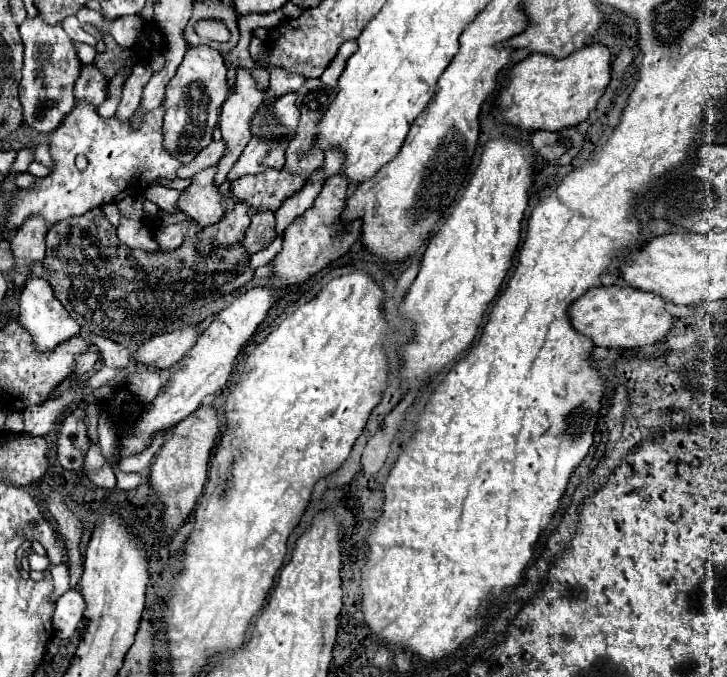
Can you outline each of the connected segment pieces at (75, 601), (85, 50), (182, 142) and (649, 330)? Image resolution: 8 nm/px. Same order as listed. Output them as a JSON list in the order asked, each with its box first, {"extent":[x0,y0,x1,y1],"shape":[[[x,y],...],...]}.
[{"extent":[52,590,84,640],"shape":[[[68,590],[64,596],[60,596],[52,618],[54,634],[62,640],[70,638],[82,624],[82,610],[84,610],[84,600],[78,590]]]},{"extent":[74,42,96,64],"shape":[[[74,42],[74,48],[76,48],[76,52],[78,52],[78,56],[80,56],[80,60],[82,60],[84,64],[90,64],[90,62],[94,60],[94,56],[96,56],[96,48],[92,48],[92,46]]]},{"extent":[162,46,228,164],"shape":[[[198,46],[198,48],[188,48],[184,62],[178,66],[174,78],[166,86],[166,96],[162,100],[162,106],[166,108],[164,112],[164,122],[162,122],[162,136],[164,136],[164,150],[172,154],[176,160],[182,164],[188,164],[200,150],[204,150],[212,142],[212,132],[218,124],[220,108],[228,96],[228,86],[226,86],[226,66],[224,58],[220,52],[216,52],[210,46]]]},{"extent":[568,286,674,348],"shape":[[[598,286],[590,288],[568,308],[568,318],[576,332],[588,336],[596,346],[604,348],[638,348],[660,342],[674,324],[664,308],[664,300],[652,292],[632,286]]]}]

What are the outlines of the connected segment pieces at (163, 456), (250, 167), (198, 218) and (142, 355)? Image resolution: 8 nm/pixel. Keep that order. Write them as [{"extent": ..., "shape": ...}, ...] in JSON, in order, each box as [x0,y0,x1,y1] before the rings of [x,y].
[{"extent":[150,406,218,540],"shape":[[[200,406],[190,418],[182,420],[180,424],[174,426],[174,434],[172,438],[162,446],[162,450],[156,454],[156,460],[152,464],[152,474],[150,474],[150,482],[152,486],[158,490],[160,494],[160,500],[162,504],[166,506],[164,510],[164,524],[166,524],[166,534],[168,534],[168,540],[172,540],[174,532],[184,524],[184,520],[190,516],[204,484],[206,484],[206,478],[208,478],[208,460],[210,460],[210,452],[214,448],[214,442],[216,442],[216,436],[218,436],[218,416],[216,416],[216,410],[210,408],[210,406]]]},{"extent":[228,138,288,180],"shape":[[[252,138],[244,152],[240,154],[234,168],[228,172],[228,180],[238,180],[248,174],[258,174],[264,170],[280,170],[284,166],[284,152],[288,144],[278,144],[276,140]]]},{"extent":[176,166,224,228],"shape":[[[216,166],[198,172],[176,202],[176,208],[190,216],[200,228],[216,224],[224,216],[224,200],[220,198],[220,190],[212,186],[214,172]]]},{"extent":[134,326,198,368],"shape":[[[184,326],[176,332],[154,336],[136,350],[134,360],[144,368],[172,368],[196,344],[198,334],[196,326]]]}]

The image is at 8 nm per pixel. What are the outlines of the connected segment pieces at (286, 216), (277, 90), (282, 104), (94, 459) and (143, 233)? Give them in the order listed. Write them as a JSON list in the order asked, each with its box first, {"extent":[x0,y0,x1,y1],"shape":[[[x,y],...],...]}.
[{"extent":[274,170,324,236],"shape":[[[316,170],[316,172],[312,174],[310,182],[308,182],[300,192],[296,192],[290,200],[284,200],[282,208],[274,214],[274,216],[276,216],[276,234],[278,234],[278,236],[284,234],[286,226],[292,224],[294,218],[302,216],[302,214],[312,206],[312,202],[316,200],[316,196],[320,194],[320,188],[322,188],[322,184],[324,184],[324,182],[322,182],[322,176],[324,176],[324,174],[322,174],[320,170]]]},{"extent":[264,66,306,104],"shape":[[[268,66],[268,68],[265,69],[270,74],[270,86],[267,92],[267,97],[264,100],[264,104],[267,104],[273,99],[286,93],[298,91],[298,89],[306,81],[306,78],[303,76],[296,74],[289,75],[286,70],[281,68]]]},{"extent":[270,94,300,132],"shape":[[[286,94],[286,96],[282,96],[282,98],[278,98],[278,100],[274,100],[274,102],[270,104],[274,116],[278,116],[278,122],[284,124],[286,128],[290,128],[292,132],[296,130],[296,126],[298,126],[298,116],[300,116],[300,112],[298,112],[294,100],[296,100],[296,94]]]},{"extent":[84,442,114,488],"shape":[[[98,442],[90,444],[90,450],[86,454],[86,462],[84,462],[84,470],[88,474],[88,478],[100,486],[100,488],[114,488],[114,474],[112,474],[112,466],[106,464],[104,456],[100,454],[100,446]]]},{"extent":[118,220,158,252],"shape":[[[120,220],[118,238],[130,248],[138,248],[144,252],[158,250],[158,244],[154,240],[154,230],[144,224],[138,224],[138,220]]]}]

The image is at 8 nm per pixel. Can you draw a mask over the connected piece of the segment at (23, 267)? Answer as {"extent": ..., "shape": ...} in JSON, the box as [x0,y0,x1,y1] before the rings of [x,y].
{"extent":[10,216,48,288],"shape":[[[32,216],[26,220],[26,224],[14,234],[10,248],[14,256],[14,272],[12,272],[12,284],[16,288],[22,288],[30,276],[32,264],[40,262],[44,258],[44,236],[48,232],[46,222],[38,216]]]}

